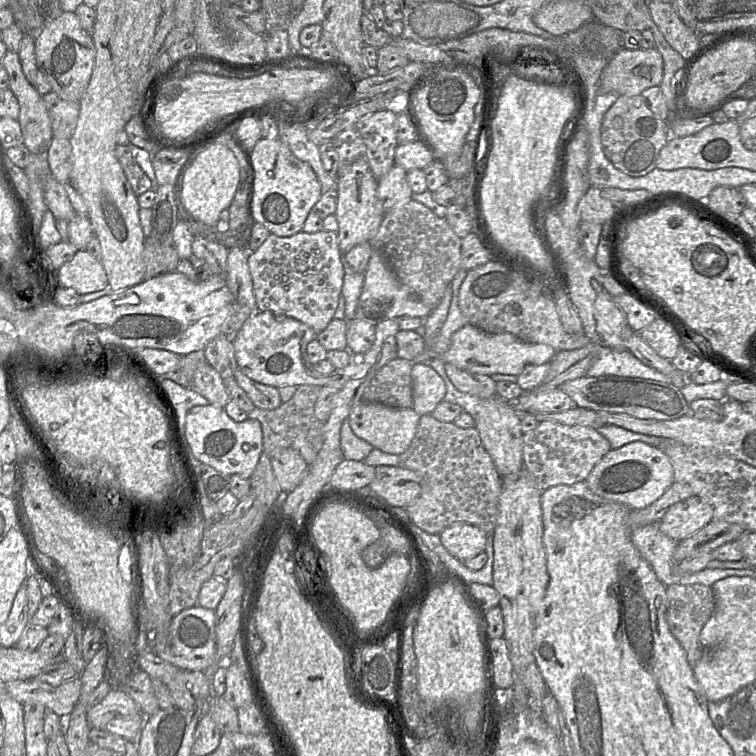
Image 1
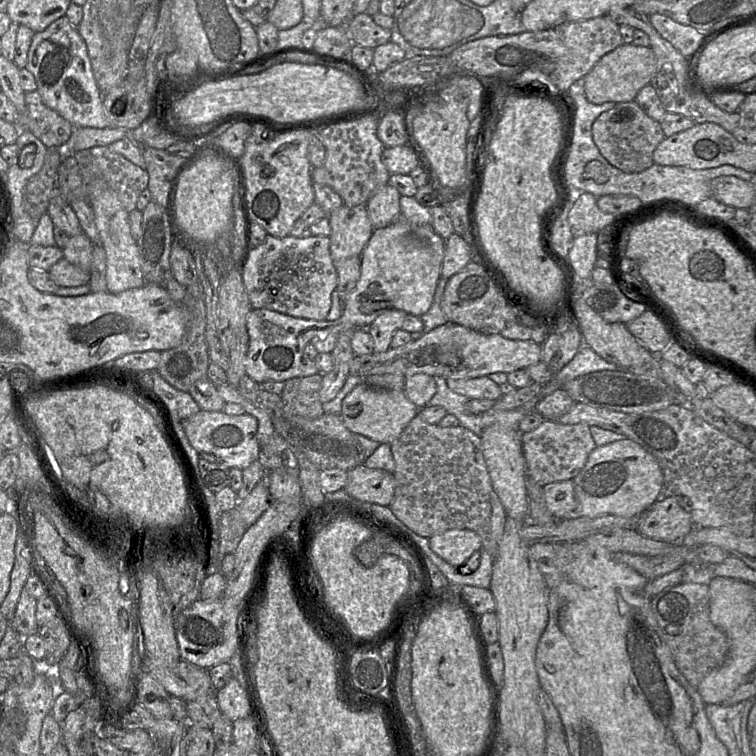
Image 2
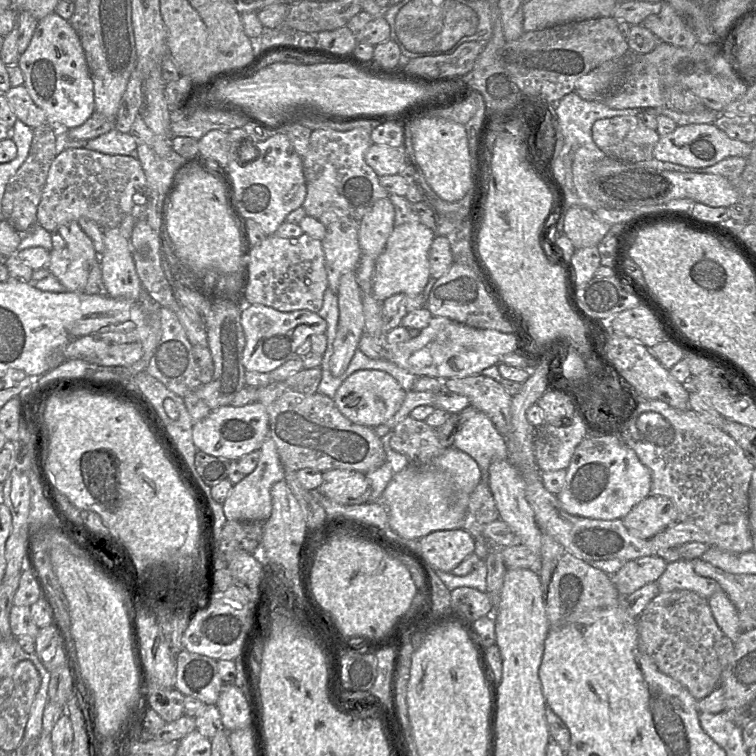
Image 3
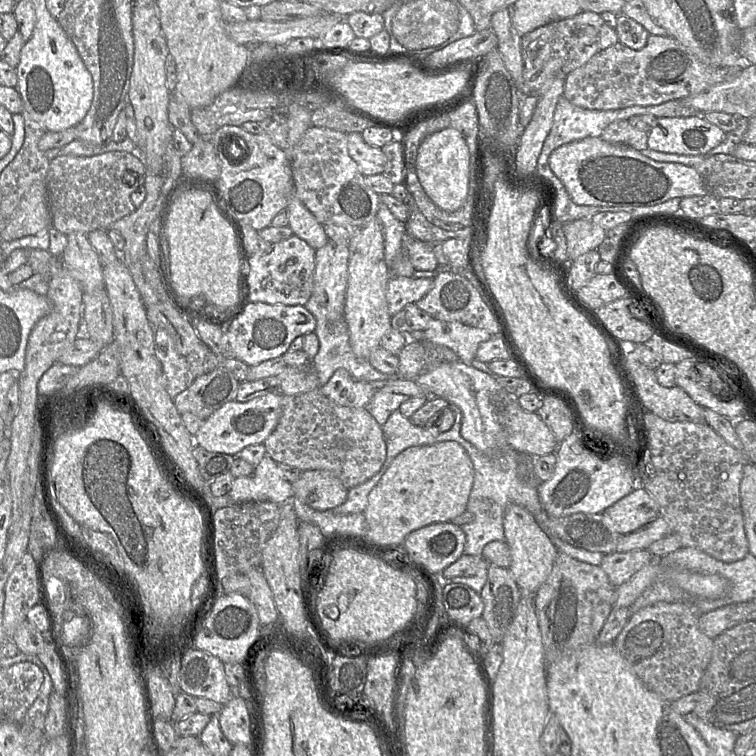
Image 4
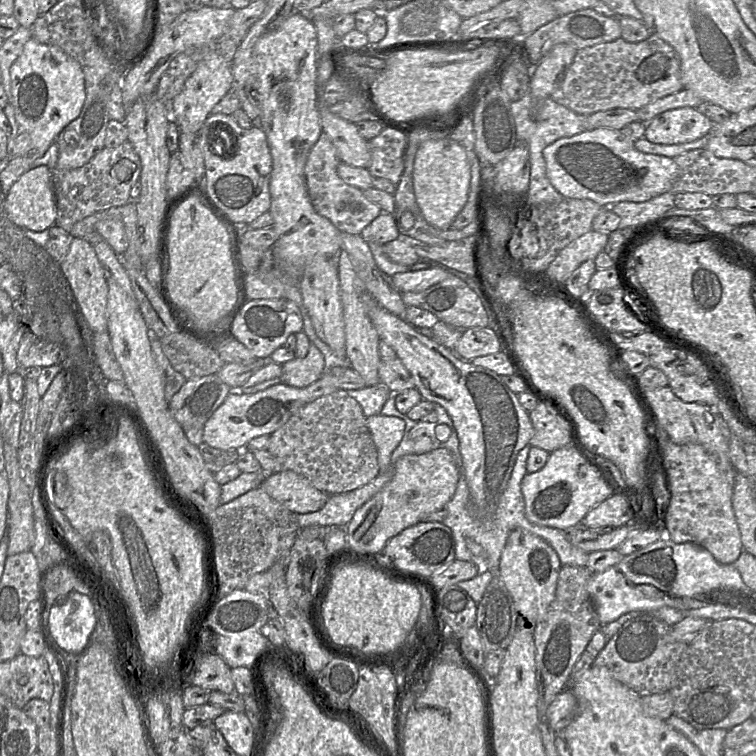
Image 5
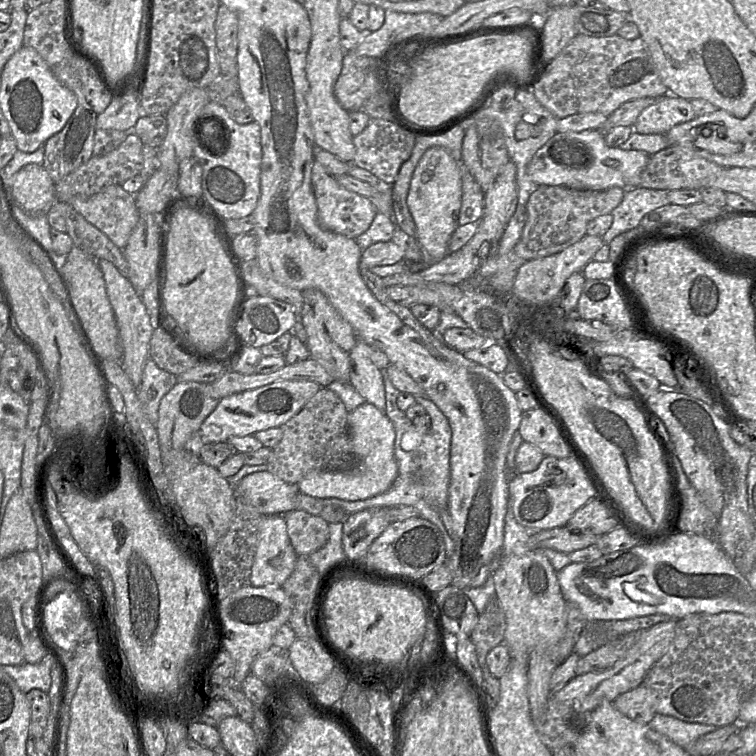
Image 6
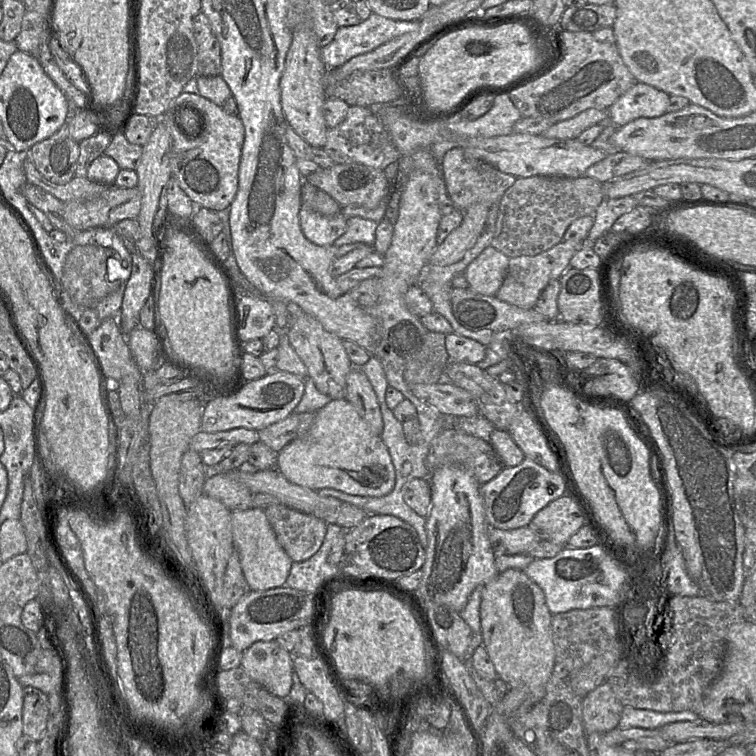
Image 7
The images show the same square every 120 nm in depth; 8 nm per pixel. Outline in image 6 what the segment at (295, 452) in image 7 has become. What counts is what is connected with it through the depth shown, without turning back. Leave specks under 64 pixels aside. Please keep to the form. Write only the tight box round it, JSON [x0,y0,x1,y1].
[297,402,398,501]

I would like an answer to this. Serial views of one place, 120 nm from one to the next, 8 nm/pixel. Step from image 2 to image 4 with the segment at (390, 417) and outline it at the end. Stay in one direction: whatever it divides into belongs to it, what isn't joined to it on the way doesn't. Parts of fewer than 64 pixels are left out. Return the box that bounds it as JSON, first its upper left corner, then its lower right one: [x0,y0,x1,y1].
[319,369,376,408]

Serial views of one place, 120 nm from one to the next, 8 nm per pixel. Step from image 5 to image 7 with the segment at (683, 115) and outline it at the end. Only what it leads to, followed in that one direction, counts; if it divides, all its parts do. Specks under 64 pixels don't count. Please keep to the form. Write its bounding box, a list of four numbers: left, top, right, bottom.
[608,82,670,127]

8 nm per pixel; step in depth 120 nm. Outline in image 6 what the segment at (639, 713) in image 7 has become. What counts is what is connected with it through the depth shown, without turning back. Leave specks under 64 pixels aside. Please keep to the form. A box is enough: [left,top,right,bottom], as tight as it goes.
[648,713,717,748]

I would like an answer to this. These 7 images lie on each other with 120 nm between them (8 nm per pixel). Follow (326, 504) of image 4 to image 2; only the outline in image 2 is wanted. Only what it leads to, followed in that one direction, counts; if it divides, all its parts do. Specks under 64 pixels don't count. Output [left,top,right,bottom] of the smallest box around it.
[344,464,395,506]

